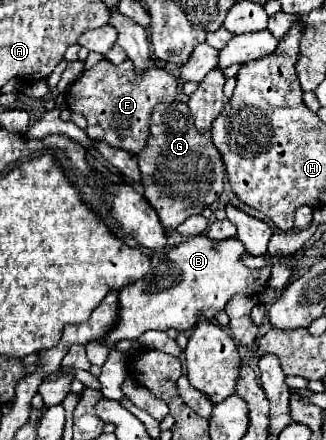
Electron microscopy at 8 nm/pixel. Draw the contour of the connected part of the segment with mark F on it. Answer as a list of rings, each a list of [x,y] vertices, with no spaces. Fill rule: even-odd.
[[[129,58],[119,66],[101,60],[93,68],[83,70],[83,74],[67,88],[65,102],[69,110],[85,116],[87,120],[85,132],[91,140],[103,140],[113,148],[137,154],[141,152],[149,136],[149,114],[153,106],[159,102],[173,102],[177,92],[179,80],[165,68],[159,68],[155,62],[153,68],[137,72]]]

